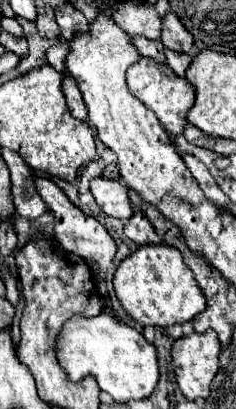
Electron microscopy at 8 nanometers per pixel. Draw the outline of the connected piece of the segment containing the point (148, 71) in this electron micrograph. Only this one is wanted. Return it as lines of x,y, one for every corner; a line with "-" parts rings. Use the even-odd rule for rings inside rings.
140,59
138,63
134,63
134,67
128,69
126,81
128,81
130,93
156,113
160,125
166,129
170,137
178,137
184,133
186,113
194,105
194,89
186,79
178,77
166,63
154,63
150,59

